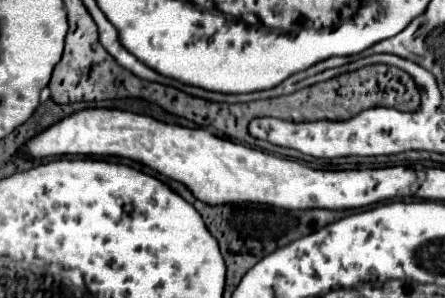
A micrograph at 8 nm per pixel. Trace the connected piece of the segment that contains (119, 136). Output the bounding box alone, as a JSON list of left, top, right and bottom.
[24,108,416,210]

